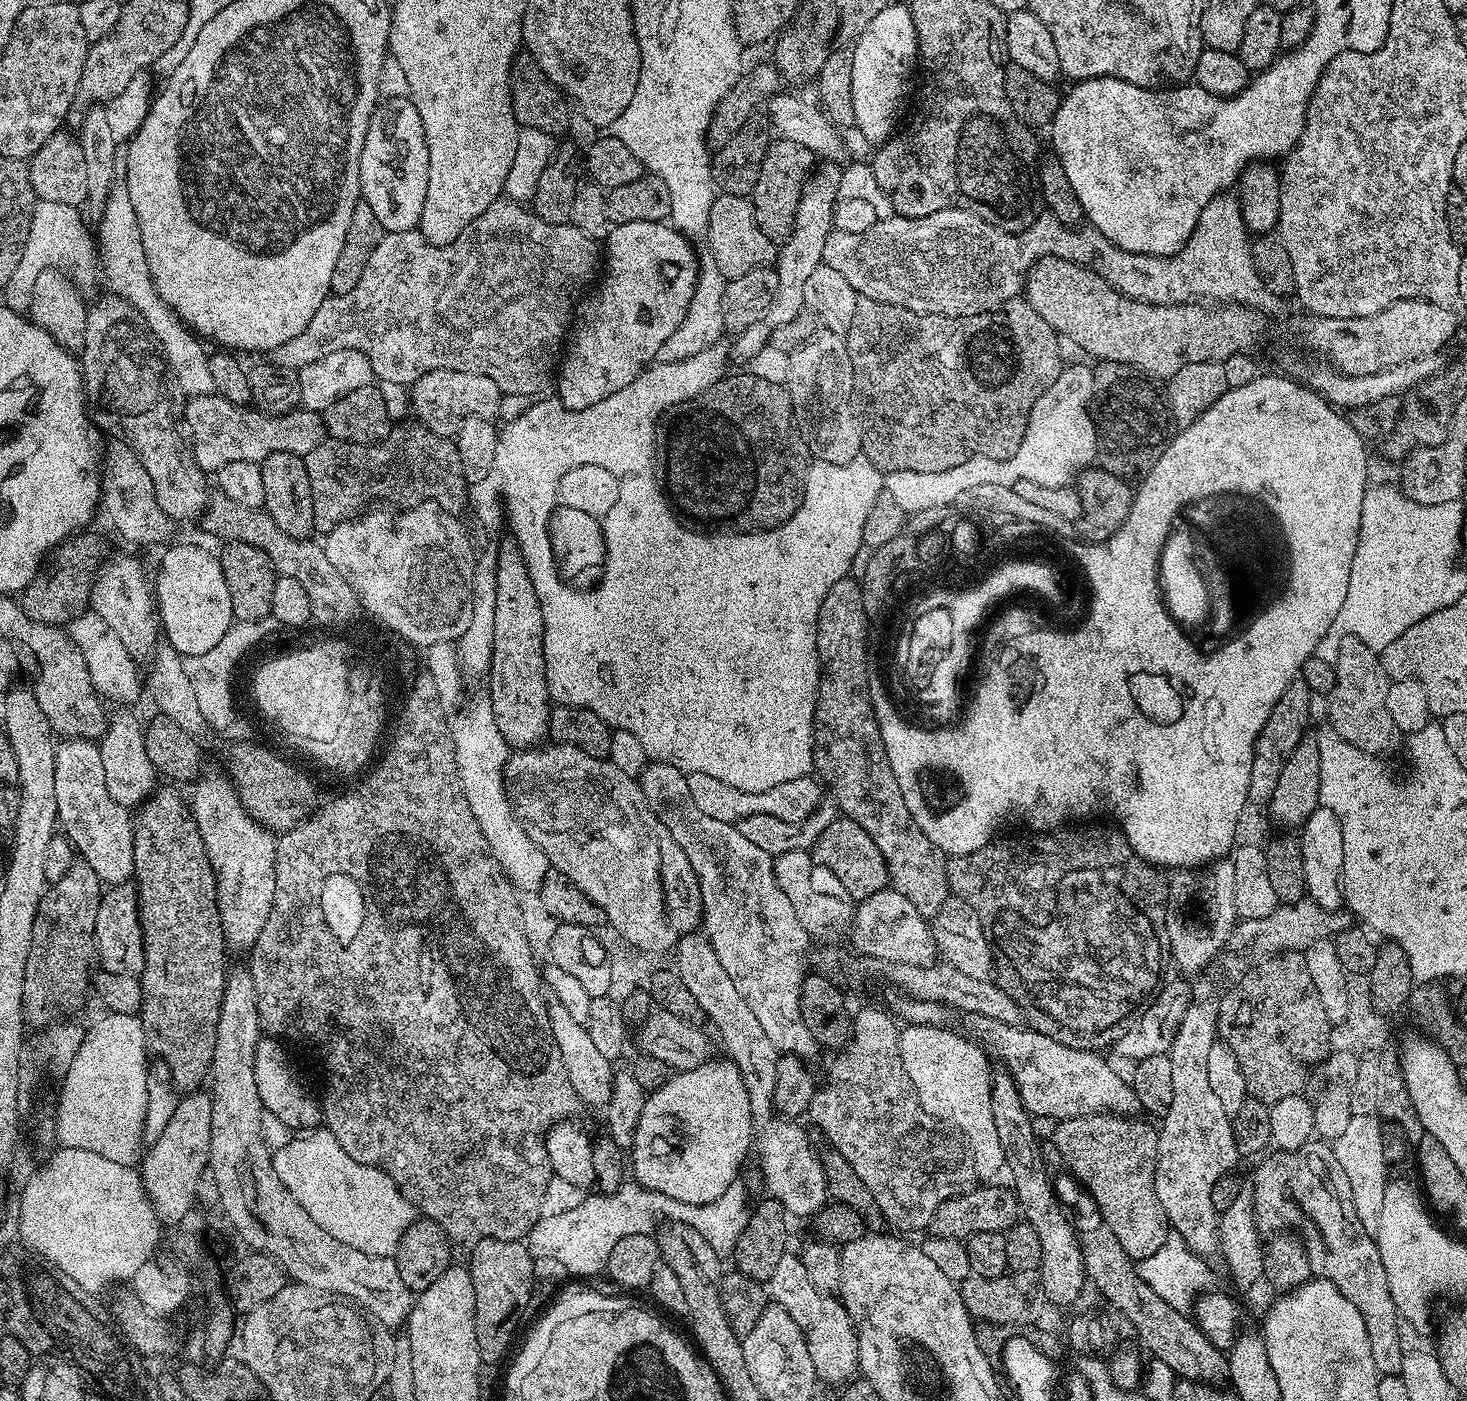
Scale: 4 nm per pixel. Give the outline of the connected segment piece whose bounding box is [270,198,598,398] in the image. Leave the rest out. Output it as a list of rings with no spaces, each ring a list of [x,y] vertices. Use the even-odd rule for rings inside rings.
[[[507,198],[496,200],[482,215],[474,218],[474,222],[470,222],[470,226],[466,226],[466,230],[462,230],[462,234],[458,234],[458,238],[453,244],[434,246],[430,242],[426,242],[426,238],[418,230],[389,232],[384,235],[382,242],[378,242],[378,250],[374,250],[370,262],[366,262],[366,270],[362,270],[362,278],[358,278],[358,286],[354,286],[354,290],[350,290],[350,294],[342,294],[341,296],[329,294],[322,302],[322,306],[318,306],[318,310],[314,310],[314,318],[310,318],[310,326],[306,326],[306,330],[302,330],[302,334],[298,334],[298,338],[290,338],[290,342],[278,346],[270,353],[271,363],[277,364],[280,368],[299,370],[310,366],[310,362],[318,362],[318,358],[326,358],[326,354],[334,354],[338,350],[349,348],[366,354],[372,367],[372,375],[377,381],[385,380],[386,382],[398,382],[405,386],[411,386],[418,378],[422,378],[428,372],[451,370],[453,372],[482,374],[486,378],[490,378],[490,382],[497,384],[505,397],[539,397],[543,393],[540,391],[547,384],[549,387],[562,359],[574,313],[582,300],[580,288],[586,287],[596,272],[596,248],[598,248],[597,241],[582,234],[582,230],[578,230],[570,222],[567,224],[547,224],[523,203]]]

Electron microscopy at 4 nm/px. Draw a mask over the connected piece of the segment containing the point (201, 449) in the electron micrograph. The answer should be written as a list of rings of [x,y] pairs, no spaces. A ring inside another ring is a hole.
[[[215,394],[193,396],[184,408],[184,420],[192,435],[190,455],[206,474],[214,474],[226,462],[254,462],[259,464],[275,452],[285,452],[304,457],[326,439],[324,418],[319,412],[297,410],[285,416],[272,416],[251,407],[231,404]]]

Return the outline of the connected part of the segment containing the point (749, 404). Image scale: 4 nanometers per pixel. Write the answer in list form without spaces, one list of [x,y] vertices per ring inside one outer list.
[[[743,370],[732,376],[725,375],[724,379],[714,382],[710,390],[698,394],[689,400],[683,400],[677,404],[659,421],[658,440],[664,444],[664,468],[662,464],[662,488],[666,493],[666,499],[673,509],[681,517],[689,516],[692,520],[697,520],[700,525],[708,530],[723,530],[728,534],[739,534],[741,532],[766,532],[770,528],[777,528],[779,524],[785,524],[790,517],[798,510],[798,506],[803,503],[804,496],[801,493],[804,481],[804,469],[806,460],[810,457],[806,442],[800,433],[800,427],[796,424],[796,415],[792,409],[792,399],[787,387],[783,384],[772,385],[763,378],[758,378],[749,370]]]

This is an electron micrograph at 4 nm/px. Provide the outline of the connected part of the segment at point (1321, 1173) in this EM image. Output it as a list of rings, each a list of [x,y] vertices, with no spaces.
[[[1313,1138],[1307,1140],[1302,1146],[1298,1146],[1298,1150],[1293,1152],[1276,1150],[1273,1153],[1273,1156],[1263,1157],[1265,1160],[1257,1166],[1256,1181],[1252,1184],[1250,1211],[1256,1218],[1257,1231],[1261,1234],[1276,1234],[1284,1229],[1295,1229],[1300,1240],[1306,1242],[1312,1276],[1332,1282],[1358,1308],[1362,1318],[1365,1319],[1374,1366],[1378,1372],[1385,1376],[1397,1375],[1402,1366],[1400,1350],[1402,1317],[1396,1311],[1396,1303],[1390,1294],[1390,1286],[1386,1282],[1386,1270],[1382,1266],[1382,1258],[1378,1254],[1376,1241],[1363,1229],[1358,1220],[1350,1182],[1347,1181],[1341,1163],[1335,1158],[1333,1145],[1319,1138]]]

